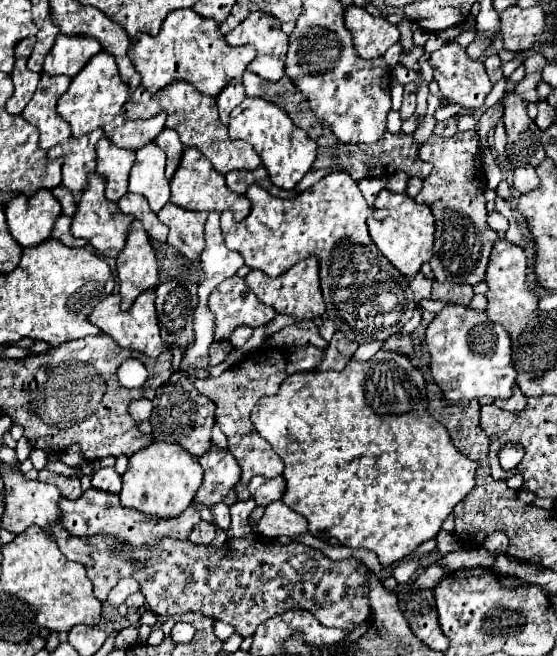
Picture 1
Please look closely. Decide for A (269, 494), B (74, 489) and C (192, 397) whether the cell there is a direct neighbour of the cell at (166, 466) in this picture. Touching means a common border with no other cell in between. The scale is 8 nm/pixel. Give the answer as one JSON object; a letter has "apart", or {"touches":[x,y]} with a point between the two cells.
{"A":"apart","B":"apart","C":{"touches":[177,444]}}

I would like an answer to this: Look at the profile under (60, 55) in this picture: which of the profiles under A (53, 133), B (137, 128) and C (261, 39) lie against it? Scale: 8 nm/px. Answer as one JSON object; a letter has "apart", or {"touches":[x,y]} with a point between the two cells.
{"A":{"touches":[57,74]},"B":{"touches":[87,62]},"C":"apart"}

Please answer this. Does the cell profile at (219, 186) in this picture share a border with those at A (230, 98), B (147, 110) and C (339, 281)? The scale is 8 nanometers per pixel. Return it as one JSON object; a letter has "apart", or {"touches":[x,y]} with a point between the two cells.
{"A":"apart","B":{"touches":[207,158]},"C":{"touches":[232,212]}}

